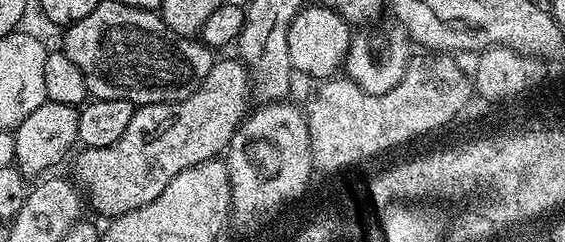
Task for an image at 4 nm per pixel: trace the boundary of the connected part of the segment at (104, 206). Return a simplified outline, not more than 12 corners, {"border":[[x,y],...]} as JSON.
{"border":[[215,60],[201,89],[139,105],[73,180],[106,219],[215,160],[247,116],[250,71]]}

